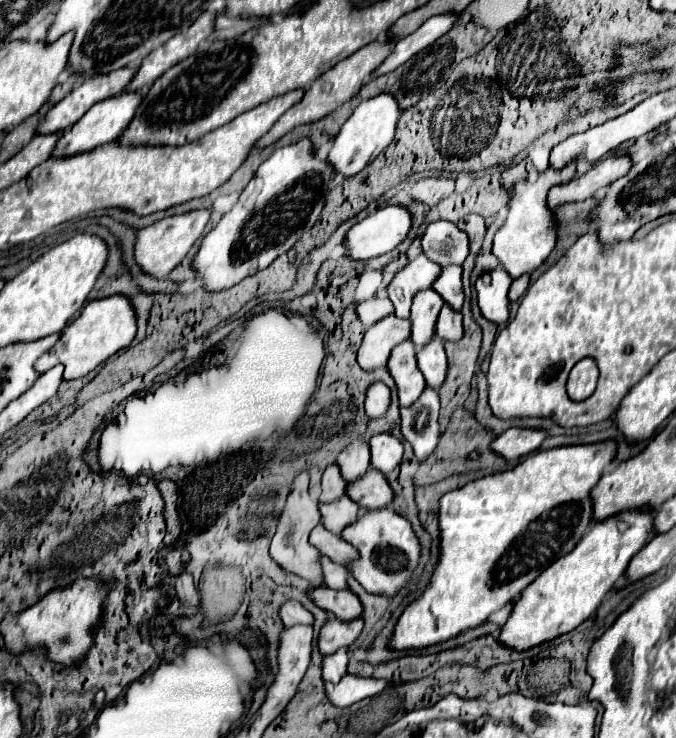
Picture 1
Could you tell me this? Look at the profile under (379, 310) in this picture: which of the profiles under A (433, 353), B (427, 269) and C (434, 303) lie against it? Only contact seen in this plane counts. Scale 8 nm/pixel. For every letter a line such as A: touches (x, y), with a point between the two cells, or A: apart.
A: apart
B: touches (391, 301)
C: apart

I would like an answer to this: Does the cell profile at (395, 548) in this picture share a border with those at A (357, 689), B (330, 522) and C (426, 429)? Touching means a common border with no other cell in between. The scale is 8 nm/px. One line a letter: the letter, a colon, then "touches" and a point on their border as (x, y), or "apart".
A: apart
B: touches (350, 523)
C: apart

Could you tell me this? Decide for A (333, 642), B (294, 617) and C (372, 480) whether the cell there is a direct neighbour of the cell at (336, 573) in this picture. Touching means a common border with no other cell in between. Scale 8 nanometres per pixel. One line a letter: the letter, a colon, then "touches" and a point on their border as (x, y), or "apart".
A: apart
B: apart
C: apart

